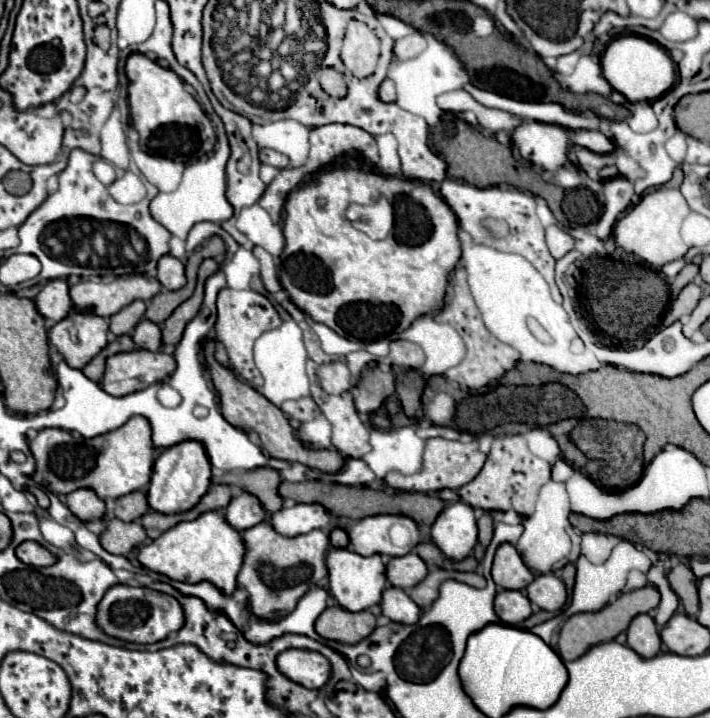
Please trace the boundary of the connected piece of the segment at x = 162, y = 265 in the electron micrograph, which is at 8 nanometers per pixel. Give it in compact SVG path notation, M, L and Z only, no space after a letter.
M167 254L159 260L159 274L157 280L167 288L167 290L179 290L187 282L185 278L185 266L179 258Z

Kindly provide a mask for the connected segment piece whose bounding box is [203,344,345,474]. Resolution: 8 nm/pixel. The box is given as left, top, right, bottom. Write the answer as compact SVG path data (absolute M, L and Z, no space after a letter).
M207 344L205 348L205 358L209 362L209 368L211 368L211 378L213 378L213 384L215 388L219 390L219 402L221 402L221 412L225 416L227 422L231 422L233 426L237 428L243 428L243 430L255 430L261 438L261 446L263 450L273 456L273 458L279 458L279 460L287 460L287 462L301 462L309 468L315 468L315 470L321 470L321 472L339 472L345 458L337 452L337 450L315 450L315 448L309 448L305 446L297 436L295 436L295 428L291 426L289 418L281 412L279 406L271 404L265 396L261 396L255 388L251 388L247 382L243 382L241 378L237 378L229 368L225 368L223 364L219 364L213 356L213 348L211 344Z

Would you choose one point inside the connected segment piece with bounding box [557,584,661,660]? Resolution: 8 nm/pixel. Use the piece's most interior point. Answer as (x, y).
(582, 631)

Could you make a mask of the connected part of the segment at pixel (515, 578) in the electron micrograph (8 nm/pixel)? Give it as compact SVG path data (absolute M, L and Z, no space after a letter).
M509 542L497 548L491 574L495 584L507 590L525 590L527 584L531 584L531 580L535 578L533 572L523 564L517 548Z

